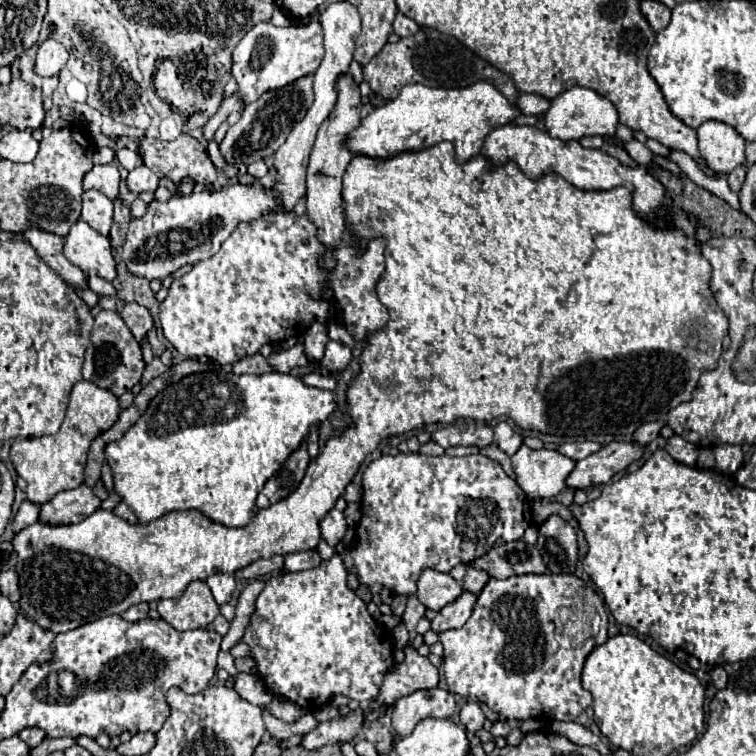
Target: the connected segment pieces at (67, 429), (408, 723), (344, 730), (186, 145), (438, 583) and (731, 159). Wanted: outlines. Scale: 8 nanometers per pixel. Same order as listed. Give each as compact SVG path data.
M78 382L72 388L70 402L66 408L64 422L54 436L40 436L40 438L26 438L18 440L10 448L10 460L18 472L26 480L26 498L34 504L50 502L58 492L72 490L84 484L84 468L86 456L92 440L112 428L112 424L120 416L118 398L104 388L98 388L90 382Z
M440 688L416 690L394 702L392 724L398 736L408 736L420 720L428 716L450 718L454 710L456 710L456 700L450 692L440 690Z
M354 710L350 712L350 716L340 716L338 720L318 724L318 728L302 736L300 746L304 750L318 750L320 746L334 742L352 742L362 724L364 724L362 710Z
M180 134L176 140L172 142L162 142L162 140L154 140L154 138L140 138L140 148L142 148L142 160L144 164L154 170L160 178L166 176L170 178L174 184L178 184L184 176L192 176L198 184L214 184L216 182L216 168L208 158L206 148L192 136L188 134Z
M426 570L418 578L418 600L430 610L442 610L446 604L454 602L462 594L462 586L444 572Z
M708 120L698 128L698 148L706 164L718 174L728 174L746 160L746 140L718 120Z

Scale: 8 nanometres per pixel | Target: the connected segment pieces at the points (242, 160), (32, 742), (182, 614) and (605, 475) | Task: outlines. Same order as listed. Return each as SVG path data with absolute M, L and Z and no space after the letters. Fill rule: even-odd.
M304 76L278 92L262 94L254 104L248 104L244 108L240 120L228 128L228 132L220 144L222 158L228 164L252 164L256 160L262 160L262 158L274 154L284 144L284 140L292 132L294 124L298 124L298 120L302 120L302 116L306 116L312 102L314 102L312 76Z
M24 728L24 730L20 730L20 740L24 740L30 748L34 748L34 746L38 746L42 740L44 740L44 732L40 730L40 728Z
M190 582L180 598L160 600L160 616L176 630L208 628L218 616L218 604L212 598L210 588L204 582Z
M610 442L588 458L578 460L566 484L570 488L606 484L614 474L626 470L638 458L642 458L642 446L638 442Z

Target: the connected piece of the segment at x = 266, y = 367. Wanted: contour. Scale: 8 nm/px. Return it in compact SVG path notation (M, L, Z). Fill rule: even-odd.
M260 352L246 356L246 358L238 360L238 364L232 366L234 374L266 374L270 370L272 370L272 366L268 364L268 360Z

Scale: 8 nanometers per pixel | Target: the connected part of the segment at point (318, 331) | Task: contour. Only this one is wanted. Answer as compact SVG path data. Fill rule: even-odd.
M314 322L308 328L308 336L304 338L304 352L306 352L306 356L310 360L322 360L322 356L324 356L322 346L326 344L326 340L328 340L328 326Z

